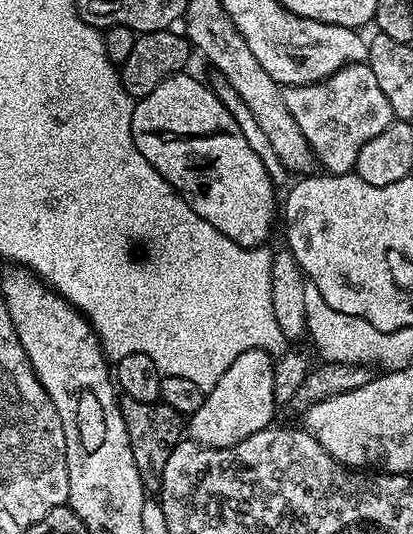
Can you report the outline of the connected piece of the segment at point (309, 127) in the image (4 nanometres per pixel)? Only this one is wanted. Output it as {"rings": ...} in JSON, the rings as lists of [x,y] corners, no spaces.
{"rings":[[[364,62],[343,66],[328,78],[311,82],[309,86],[289,86],[284,90],[284,99],[290,116],[294,116],[308,147],[316,155],[317,163],[330,174],[349,173],[355,167],[362,144],[374,140],[378,132],[394,121],[390,100],[386,100],[374,72],[370,72]]]}

